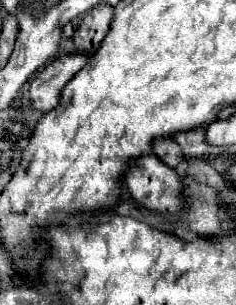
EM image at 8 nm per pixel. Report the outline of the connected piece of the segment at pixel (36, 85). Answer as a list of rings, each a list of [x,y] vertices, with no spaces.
[[[61,54],[53,64],[45,66],[37,78],[31,82],[31,102],[39,112],[53,110],[61,100],[61,90],[65,84],[89,62],[87,54]]]

